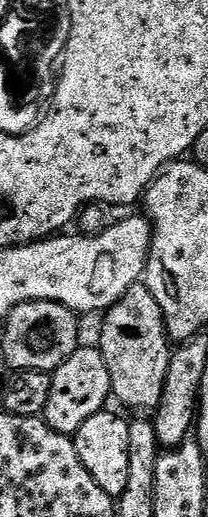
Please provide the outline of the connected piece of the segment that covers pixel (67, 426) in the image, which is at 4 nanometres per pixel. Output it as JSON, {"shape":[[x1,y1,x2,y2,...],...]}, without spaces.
{"shape":[[80,347,52,374,52,395,48,395,44,420,57,433,73,435,80,427,84,427,84,423,88,423,88,419,92,419,92,415,103,412,107,408,106,400,109,402,111,397,108,363,104,363,102,350]]}

